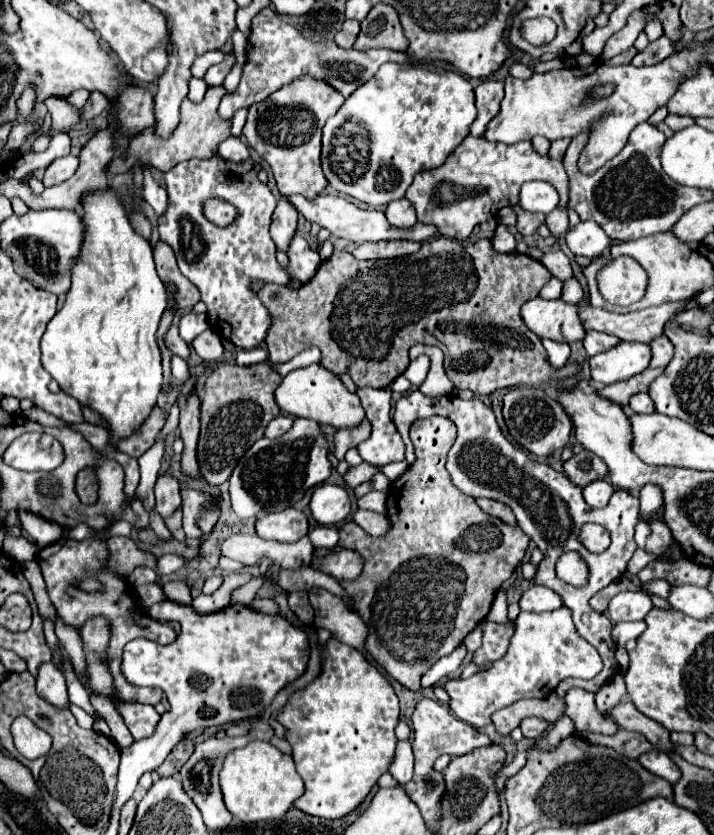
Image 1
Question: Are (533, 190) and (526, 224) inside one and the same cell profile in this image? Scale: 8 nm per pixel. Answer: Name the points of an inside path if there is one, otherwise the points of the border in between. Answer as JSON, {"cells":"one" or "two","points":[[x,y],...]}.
{"cells":"two","points":[[518,203],[521,204],[521,206],[526,211],[544,214],[545,216]]}

